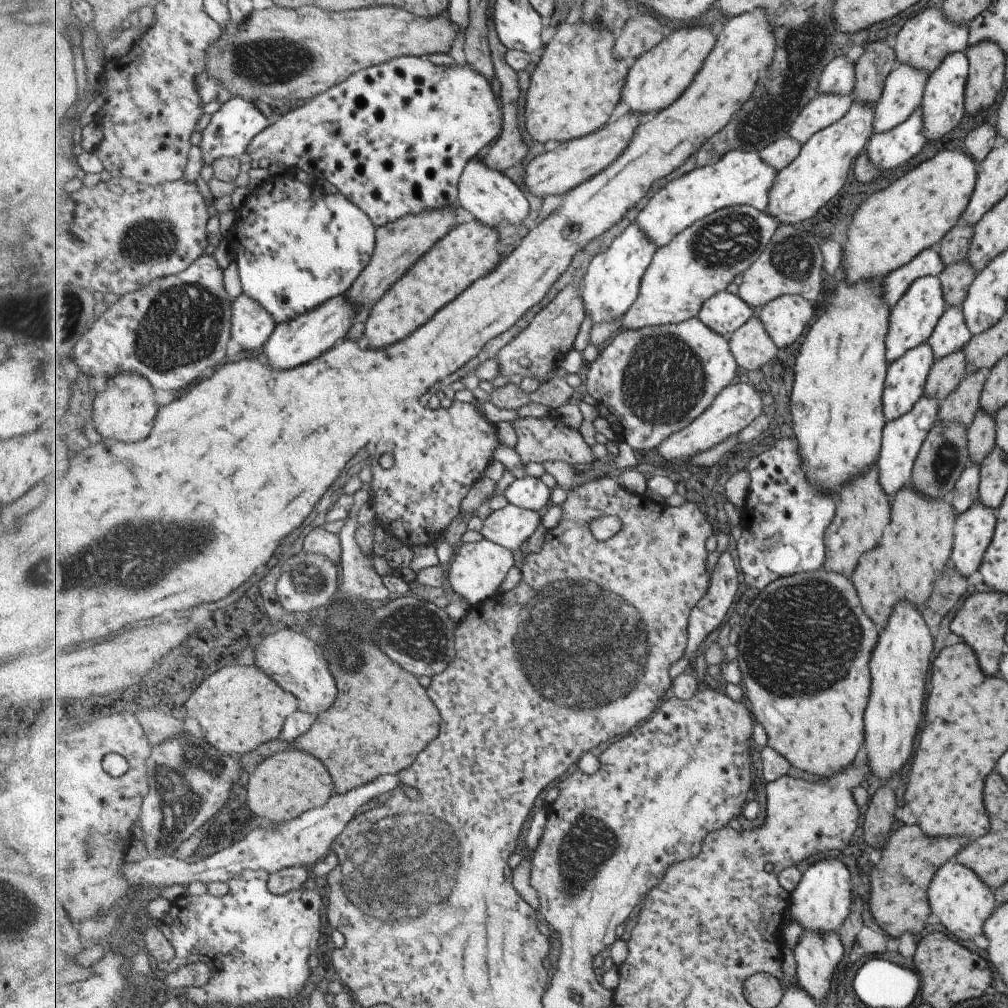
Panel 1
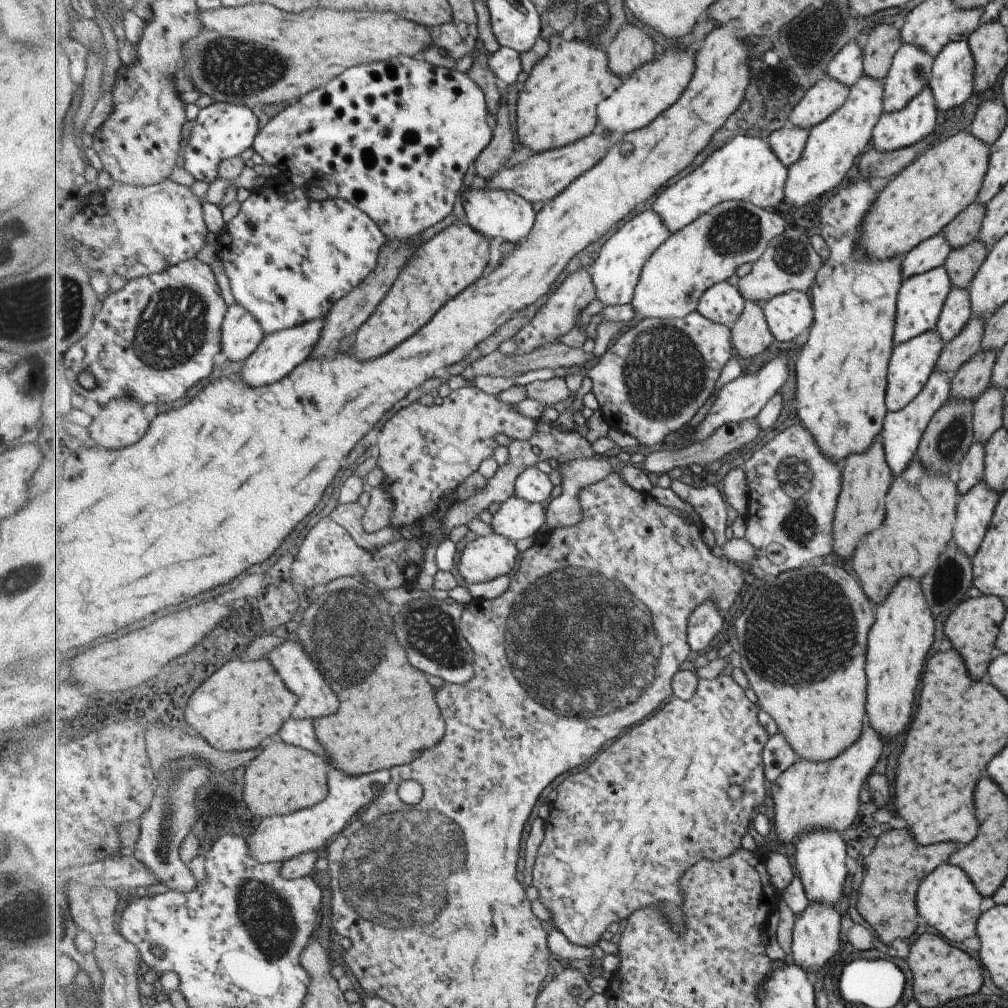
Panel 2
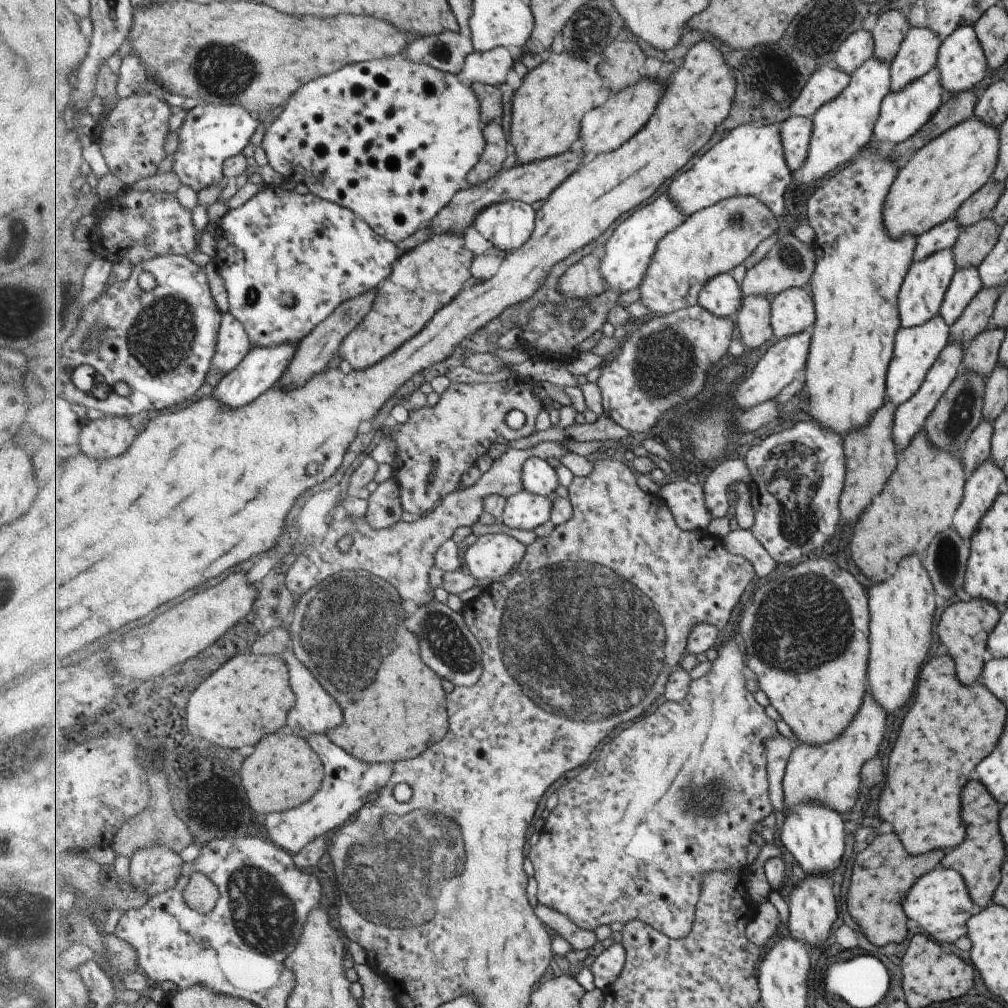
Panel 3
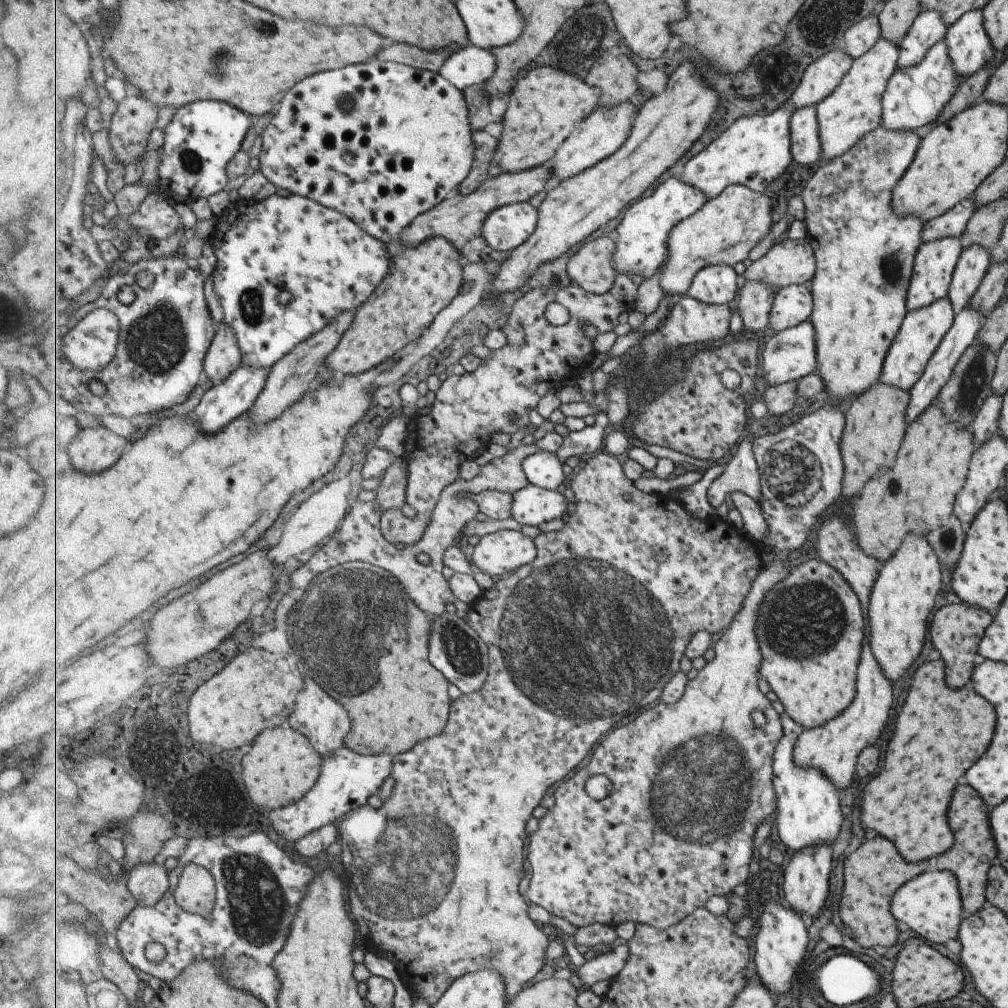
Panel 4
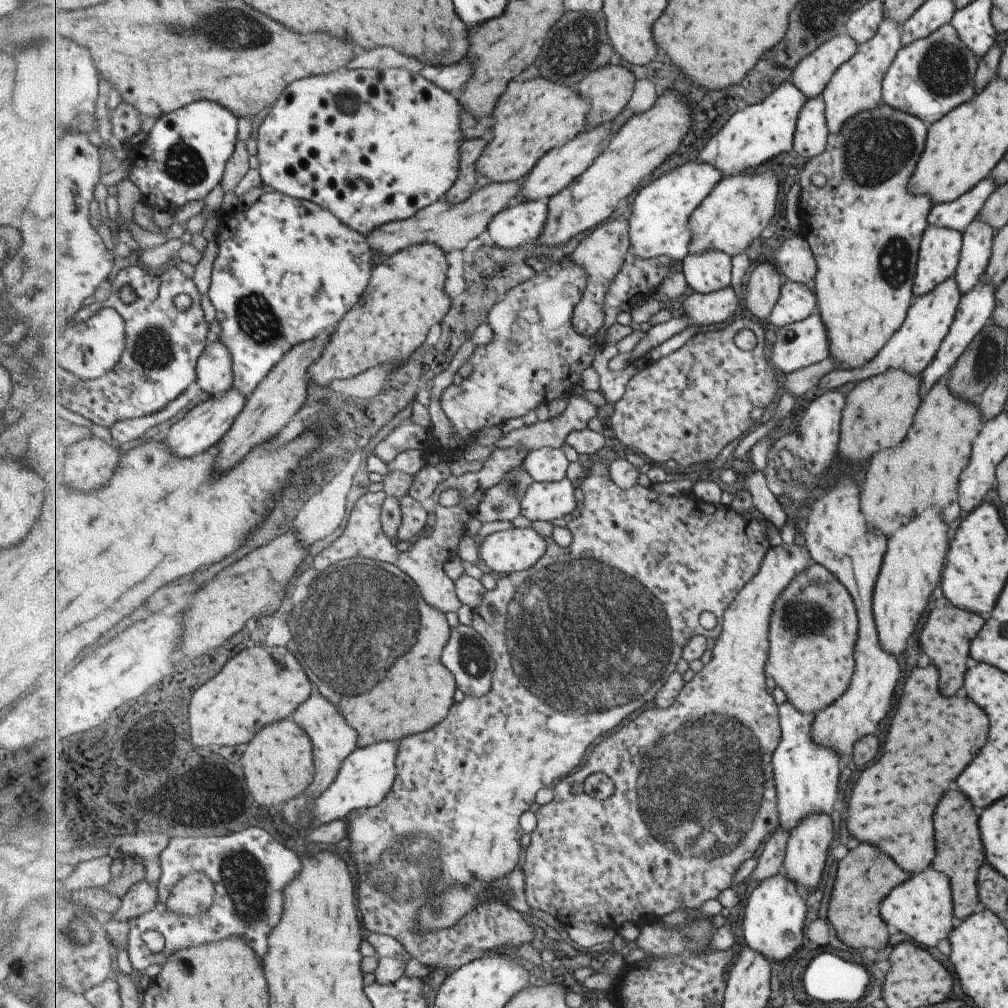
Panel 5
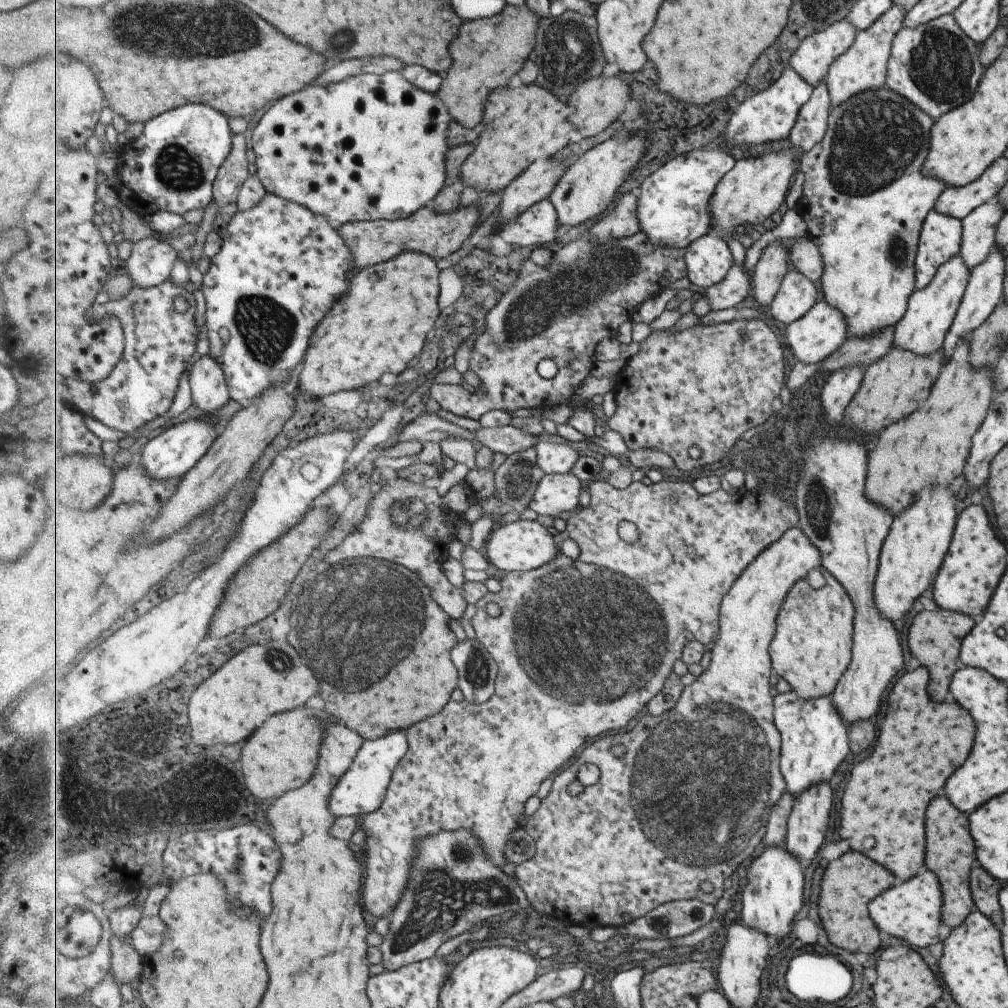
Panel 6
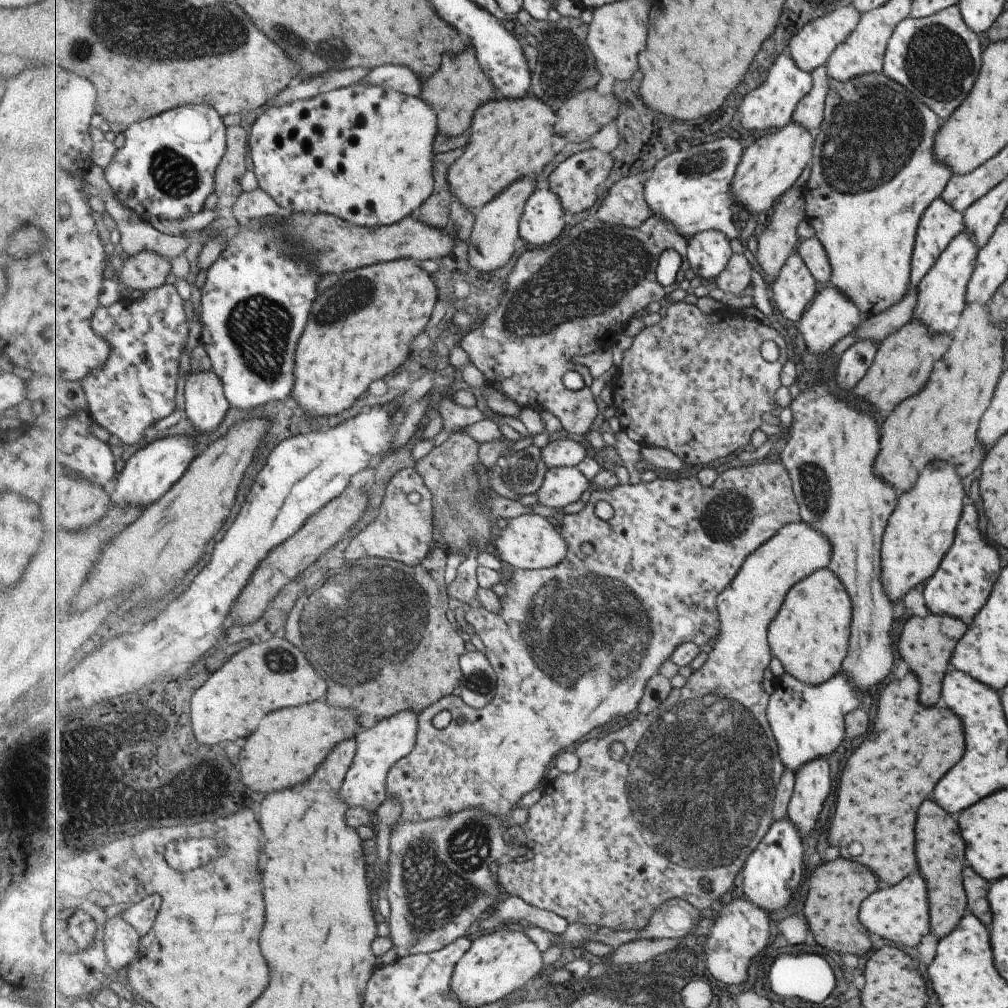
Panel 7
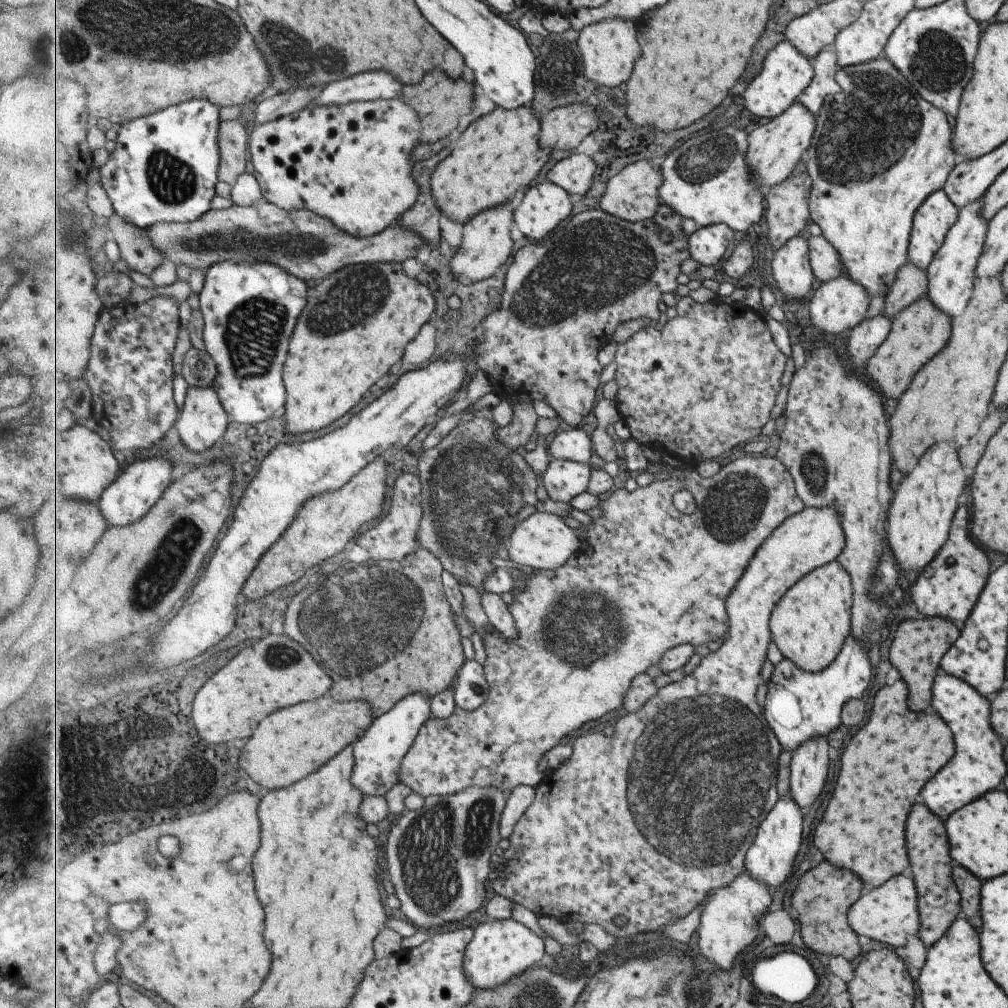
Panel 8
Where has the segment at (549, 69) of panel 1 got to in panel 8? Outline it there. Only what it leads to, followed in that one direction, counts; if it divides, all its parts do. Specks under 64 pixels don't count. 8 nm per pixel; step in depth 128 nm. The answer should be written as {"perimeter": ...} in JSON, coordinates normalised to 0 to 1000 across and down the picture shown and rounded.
{"perimeter":[[[492,106],[469,120],[447,145],[447,153],[430,171],[428,188],[438,210],[453,222],[463,222],[481,208],[505,202],[515,187],[523,189],[547,159],[549,147],[537,147],[536,138],[537,118],[527,106]]]}

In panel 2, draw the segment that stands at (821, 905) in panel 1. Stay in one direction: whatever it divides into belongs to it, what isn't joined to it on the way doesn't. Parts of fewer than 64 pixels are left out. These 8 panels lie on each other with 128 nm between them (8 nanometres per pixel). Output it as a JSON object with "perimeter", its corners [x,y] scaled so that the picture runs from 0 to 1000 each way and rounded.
{"perimeter":[[[811,823],[796,828],[788,837],[789,855],[792,870],[796,875],[802,895],[824,898],[826,901],[832,897],[836,887],[836,875],[840,869],[838,861],[838,837],[826,823]]]}

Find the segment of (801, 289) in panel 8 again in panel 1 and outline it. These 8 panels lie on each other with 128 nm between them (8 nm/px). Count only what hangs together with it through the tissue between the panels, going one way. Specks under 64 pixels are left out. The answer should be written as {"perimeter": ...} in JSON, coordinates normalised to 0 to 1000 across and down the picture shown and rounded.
{"perimeter":[[[777,293],[753,307],[750,312],[757,318],[758,324],[766,333],[772,345],[783,345],[797,331],[801,331],[801,321],[807,315],[807,302],[801,300],[801,297],[795,293]]]}

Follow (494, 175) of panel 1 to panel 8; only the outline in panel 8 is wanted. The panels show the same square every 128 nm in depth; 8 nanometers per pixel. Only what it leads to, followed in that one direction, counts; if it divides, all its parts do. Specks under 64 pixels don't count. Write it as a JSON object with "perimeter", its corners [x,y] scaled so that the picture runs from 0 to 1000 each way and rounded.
{"perimeter":[[[543,180],[523,188],[518,201],[510,208],[511,219],[515,227],[526,237],[539,238],[553,224],[566,214],[568,210],[568,194],[556,184]]]}

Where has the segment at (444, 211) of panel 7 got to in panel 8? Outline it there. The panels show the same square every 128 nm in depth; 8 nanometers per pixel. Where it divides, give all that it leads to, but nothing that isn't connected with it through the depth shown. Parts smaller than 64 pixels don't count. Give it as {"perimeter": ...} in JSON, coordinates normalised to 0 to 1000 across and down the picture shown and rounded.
{"perimeter":[[[447,146],[439,147],[436,153],[429,157],[421,158],[418,156],[411,161],[410,175],[413,176],[414,183],[417,184],[416,198],[410,206],[402,210],[401,214],[398,214],[394,221],[410,228],[410,230],[414,230],[429,247],[434,246],[438,238],[438,216],[439,210],[434,204],[434,198],[430,194],[428,179],[434,165],[447,153],[446,149]]]}

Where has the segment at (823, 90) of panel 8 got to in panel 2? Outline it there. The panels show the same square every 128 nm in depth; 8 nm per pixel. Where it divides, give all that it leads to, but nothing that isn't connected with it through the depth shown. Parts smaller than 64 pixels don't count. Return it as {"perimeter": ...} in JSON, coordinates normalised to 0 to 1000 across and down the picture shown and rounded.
{"perimeter":[[[781,122],[777,127],[766,131],[761,137],[765,140],[765,145],[775,161],[783,167],[795,157],[803,134],[803,129]]]}

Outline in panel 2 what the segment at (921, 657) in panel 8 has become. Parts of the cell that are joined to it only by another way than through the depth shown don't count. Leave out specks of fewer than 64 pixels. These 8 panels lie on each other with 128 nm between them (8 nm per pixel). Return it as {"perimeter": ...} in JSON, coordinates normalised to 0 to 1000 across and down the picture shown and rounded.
{"perimeter":[[[985,590],[967,591],[955,594],[937,616],[936,628],[942,635],[945,645],[949,646],[955,654],[957,663],[963,671],[963,675],[971,675],[978,669],[980,659],[983,657],[983,645],[985,645],[991,620],[996,612],[993,594]]]}

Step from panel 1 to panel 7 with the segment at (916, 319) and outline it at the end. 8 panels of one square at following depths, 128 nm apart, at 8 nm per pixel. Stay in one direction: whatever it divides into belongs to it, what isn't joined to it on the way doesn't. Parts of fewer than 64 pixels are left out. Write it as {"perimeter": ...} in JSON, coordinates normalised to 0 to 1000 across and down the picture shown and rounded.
{"perimeter":[[[933,195],[926,196],[914,212],[908,228],[902,266],[904,284],[913,282],[941,238],[953,228],[956,228],[954,212],[942,206]]]}

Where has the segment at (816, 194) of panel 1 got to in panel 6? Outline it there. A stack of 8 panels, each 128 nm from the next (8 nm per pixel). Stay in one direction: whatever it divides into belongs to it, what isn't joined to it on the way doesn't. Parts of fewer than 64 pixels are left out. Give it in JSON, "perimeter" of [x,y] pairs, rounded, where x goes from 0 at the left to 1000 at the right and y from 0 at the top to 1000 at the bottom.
{"perimeter":[[[886,4],[880,12],[870,16],[868,22],[862,28],[849,32],[845,47],[830,56],[829,61],[821,68],[821,74],[818,75],[816,80],[822,95],[823,106],[838,102],[838,99],[845,98],[852,91],[870,89],[870,87],[877,86],[879,63],[882,59],[884,40],[888,36],[888,32],[894,28],[897,18],[898,12],[890,4]]]}

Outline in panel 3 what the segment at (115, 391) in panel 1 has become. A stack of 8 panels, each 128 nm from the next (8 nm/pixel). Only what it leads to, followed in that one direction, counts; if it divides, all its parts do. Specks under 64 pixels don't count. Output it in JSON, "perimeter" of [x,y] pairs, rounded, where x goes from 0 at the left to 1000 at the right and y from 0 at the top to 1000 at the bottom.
{"perimeter":[[[103,413],[88,418],[81,425],[78,441],[73,448],[96,456],[112,456],[122,452],[135,439],[136,425],[122,413]]]}

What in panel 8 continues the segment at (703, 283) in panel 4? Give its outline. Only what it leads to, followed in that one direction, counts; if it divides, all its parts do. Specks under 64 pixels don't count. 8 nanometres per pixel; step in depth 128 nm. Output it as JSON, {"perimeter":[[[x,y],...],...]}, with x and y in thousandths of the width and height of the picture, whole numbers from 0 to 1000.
{"perimeter":[[[703,222],[684,235],[687,256],[696,264],[713,264],[727,243],[729,230],[721,222]]]}

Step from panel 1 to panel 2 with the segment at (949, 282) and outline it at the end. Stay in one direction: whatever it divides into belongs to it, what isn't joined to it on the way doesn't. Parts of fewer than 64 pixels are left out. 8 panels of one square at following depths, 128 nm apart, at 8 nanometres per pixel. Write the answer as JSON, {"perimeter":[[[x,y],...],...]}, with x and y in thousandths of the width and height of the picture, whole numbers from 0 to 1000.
{"perimeter":[[[970,236],[953,246],[942,248],[935,265],[938,268],[943,286],[959,288],[979,251]]]}

